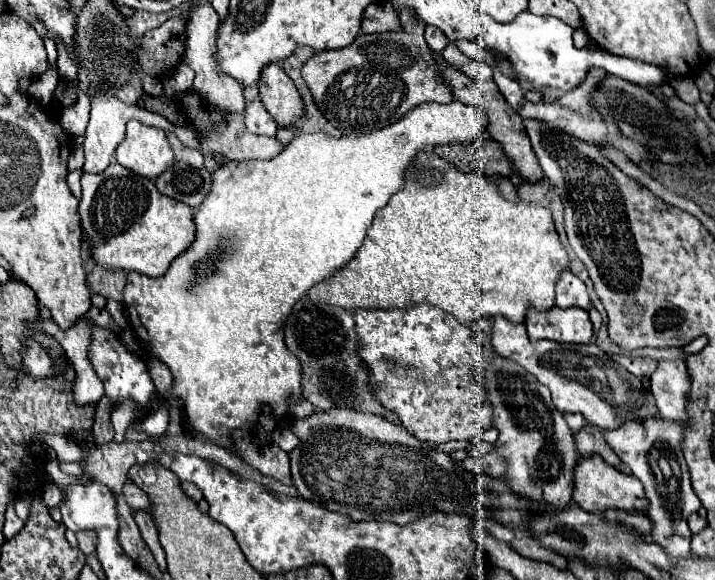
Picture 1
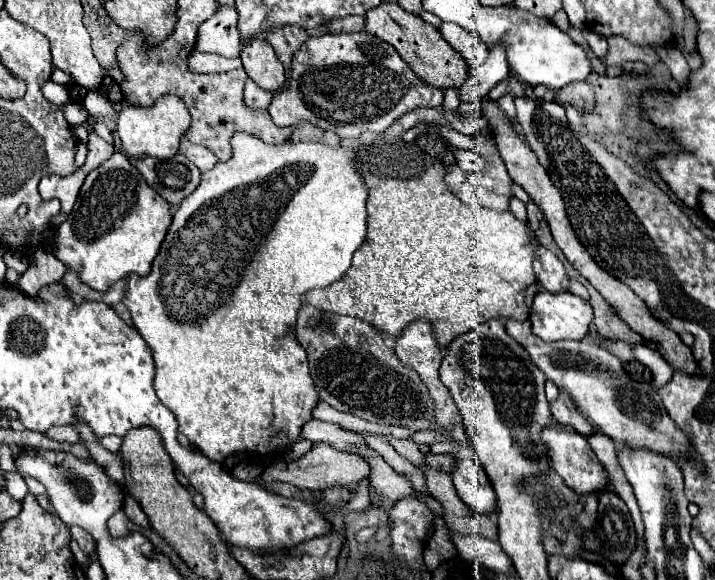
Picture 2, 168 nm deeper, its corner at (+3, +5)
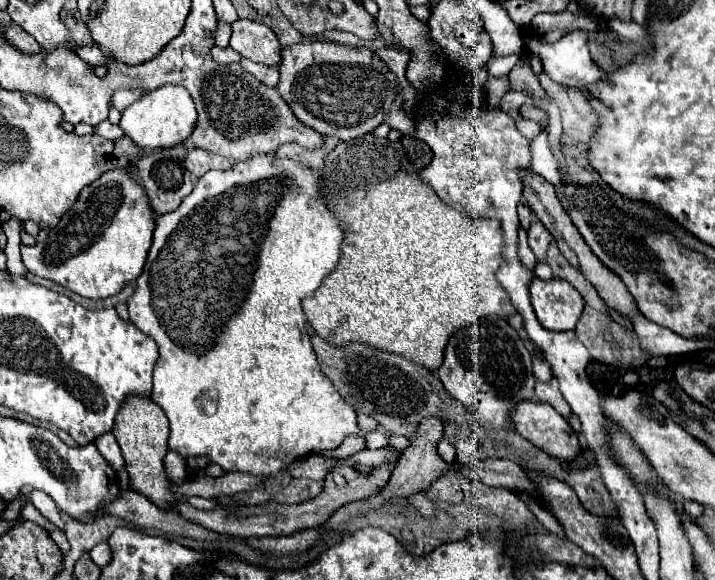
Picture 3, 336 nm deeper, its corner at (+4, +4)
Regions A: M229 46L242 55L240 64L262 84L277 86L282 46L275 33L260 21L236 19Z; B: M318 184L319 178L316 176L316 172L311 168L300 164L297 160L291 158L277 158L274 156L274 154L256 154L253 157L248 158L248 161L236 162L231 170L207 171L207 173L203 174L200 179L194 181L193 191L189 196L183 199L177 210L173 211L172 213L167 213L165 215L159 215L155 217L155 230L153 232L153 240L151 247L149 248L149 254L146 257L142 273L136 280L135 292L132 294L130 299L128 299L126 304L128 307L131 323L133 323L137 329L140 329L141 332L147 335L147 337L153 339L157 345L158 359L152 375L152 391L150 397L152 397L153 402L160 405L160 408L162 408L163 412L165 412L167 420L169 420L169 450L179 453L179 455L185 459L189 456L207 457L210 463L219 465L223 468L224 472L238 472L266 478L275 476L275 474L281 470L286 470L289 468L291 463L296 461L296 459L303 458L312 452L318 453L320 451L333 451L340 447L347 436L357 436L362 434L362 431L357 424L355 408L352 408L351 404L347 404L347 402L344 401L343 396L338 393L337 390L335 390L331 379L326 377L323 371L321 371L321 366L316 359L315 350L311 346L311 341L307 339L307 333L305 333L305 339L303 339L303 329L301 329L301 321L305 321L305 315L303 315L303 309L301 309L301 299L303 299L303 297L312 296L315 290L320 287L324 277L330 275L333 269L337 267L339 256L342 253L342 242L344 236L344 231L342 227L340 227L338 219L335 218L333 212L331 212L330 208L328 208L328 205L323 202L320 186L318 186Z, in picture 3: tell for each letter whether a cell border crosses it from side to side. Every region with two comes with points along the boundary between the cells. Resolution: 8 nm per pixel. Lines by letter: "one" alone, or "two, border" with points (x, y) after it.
A: two, border (242, 57), (245, 56), (259, 63), (277, 66)
B: one

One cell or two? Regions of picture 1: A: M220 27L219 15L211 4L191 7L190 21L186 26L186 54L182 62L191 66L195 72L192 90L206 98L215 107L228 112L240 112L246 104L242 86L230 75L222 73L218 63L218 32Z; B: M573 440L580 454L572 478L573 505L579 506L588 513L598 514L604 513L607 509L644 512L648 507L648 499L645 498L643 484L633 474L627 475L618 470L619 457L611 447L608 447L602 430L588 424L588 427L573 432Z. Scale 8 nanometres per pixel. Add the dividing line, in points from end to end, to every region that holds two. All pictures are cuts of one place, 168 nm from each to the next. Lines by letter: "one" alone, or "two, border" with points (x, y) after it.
A: one
B: two, border (580, 456), (595, 453), (617, 468)

